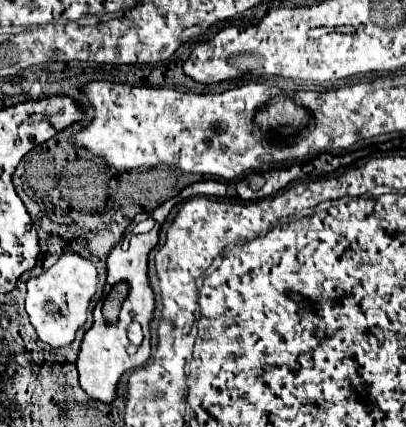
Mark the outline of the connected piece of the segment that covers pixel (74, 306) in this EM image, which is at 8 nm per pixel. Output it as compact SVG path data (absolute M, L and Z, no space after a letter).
M65 249L53 267L27 281L25 309L39 339L51 347L69 345L75 339L77 329L87 321L87 307L95 293L97 293L95 265L83 255Z

